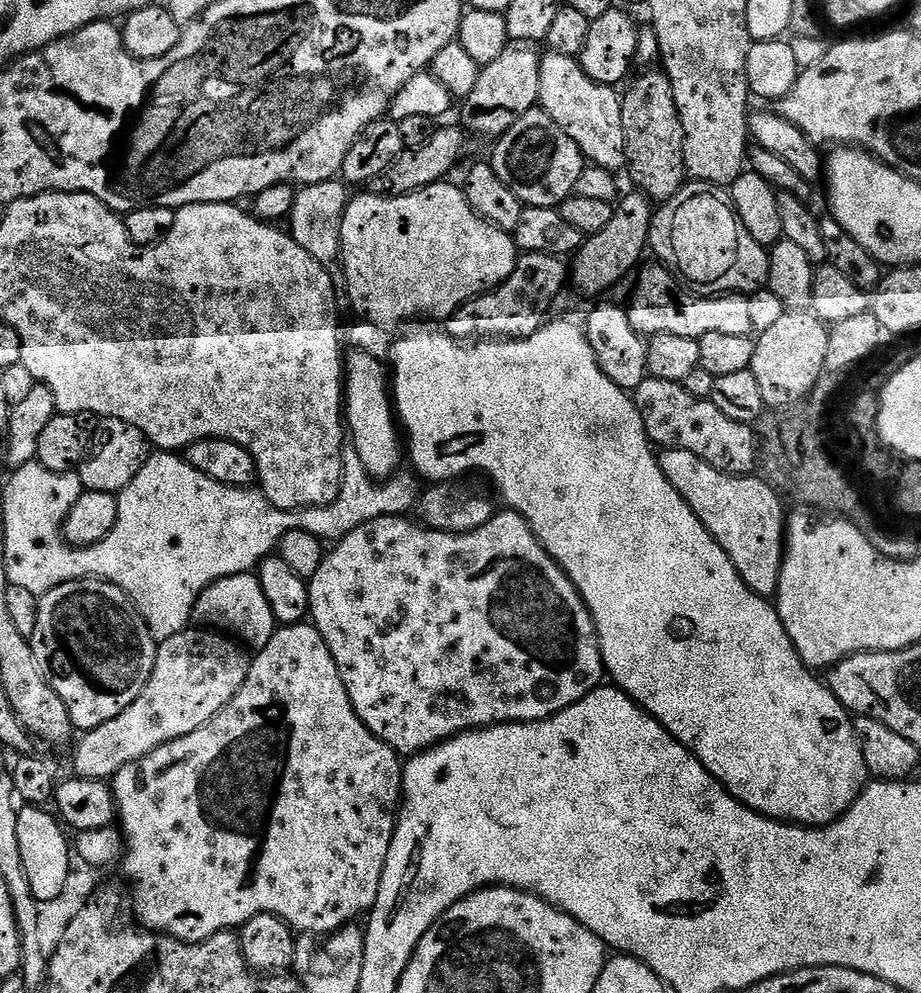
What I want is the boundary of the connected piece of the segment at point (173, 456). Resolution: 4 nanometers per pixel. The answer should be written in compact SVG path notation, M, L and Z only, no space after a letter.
M348 446L344 450L344 477L340 483L340 496L329 504L326 508L302 508L299 512L287 512L281 508L276 508L264 496L263 491L257 490L255 487L249 486L246 488L235 488L229 484L218 482L214 478L210 478L206 474L202 474L198 470L194 470L194 466L190 466L187 459L183 455L174 452L157 451L155 454L149 455L148 461L142 466L142 470L138 470L138 474L134 478L134 482L130 482L130 486L126 486L124 491L118 496L118 518L114 530L110 530L110 534L102 542L91 544L88 548L74 548L64 538L64 523L70 514L70 510L74 506L74 502L78 502L81 494L80 478L76 472L51 472L46 470L39 462L33 462L15 469L11 474L12 477L8 480L8 485L4 488L4 504L2 510L6 514L6 574L8 582L11 586L22 586L22 590L30 590L37 598L44 595L45 592L54 590L58 586L62 586L71 580L87 580L89 578L99 578L109 580L114 586L118 586L132 600L133 606L140 612L140 616L146 622L146 626L152 631L152 637L157 642L166 638L174 638L174 634L183 632L185 628L193 623L196 603L203 592L208 589L214 582L218 582L227 576L237 576L243 572L252 572L259 565L261 560L273 555L280 547L280 540L286 534L290 534L290 530L306 530L310 534L314 534L321 542L335 542L346 538L346 534L350 534L354 530L358 530L358 526L362 526L366 522L370 522L374 518L382 518L383 516L404 516L411 513L416 507L416 501L420 499L422 491L421 477L413 474L411 471L404 470L399 474L383 481L377 482L372 479L372 476L366 470L366 466L362 466L362 458L358 458L356 449Z

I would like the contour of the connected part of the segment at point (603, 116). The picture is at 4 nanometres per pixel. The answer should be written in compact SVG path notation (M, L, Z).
M549 55L539 74L539 107L597 168L618 172L627 167L621 97L611 85L596 84L575 57Z

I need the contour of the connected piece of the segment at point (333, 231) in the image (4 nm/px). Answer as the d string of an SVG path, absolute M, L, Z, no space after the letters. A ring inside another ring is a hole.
M341 179L303 185L295 196L294 206L288 217L289 233L308 254L315 258L334 282L337 305L347 303L344 270L340 258L341 222L350 199L347 185ZM348 191L348 192L347 192Z

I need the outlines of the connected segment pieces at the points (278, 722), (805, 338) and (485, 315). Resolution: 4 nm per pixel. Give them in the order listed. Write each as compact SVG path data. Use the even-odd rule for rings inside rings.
M301 622L299 624L286 624L277 627L275 634L270 638L270 642L266 642L266 646L259 649L251 657L252 665L250 666L250 674L246 678L246 682L242 682L242 690L238 690L238 694L234 694L234 698L224 709L218 714L214 714L214 718L210 718L210 722L206 722L206 726L202 726L198 730L194 730L194 734L186 734L186 738L178 738L174 742L166 742L162 746L155 748L150 754L146 754L137 763L128 764L122 770L118 770L115 776L111 777L112 796L116 799L116 814L118 817L118 828L122 833L122 844L126 851L122 856L122 865L124 864L124 876L132 883L132 904L136 907L136 916L143 927L153 932L163 932L166 936L172 936L176 940L184 940L188 944L200 944L206 938L210 938L219 932L227 932L229 930L239 930L250 918L261 916L262 914L270 914L277 916L279 920L288 923L288 927L300 934L311 934L314 936L326 936L329 932L338 932L345 928L346 925L359 921L365 914L371 913L373 906L376 905L378 898L378 890L382 882L382 874L386 866L386 858L390 854L390 842L392 835L396 829L396 818L398 809L402 803L402 789L404 786L404 769L402 767L401 757L390 746L386 746L386 742L382 742L368 727L362 722L362 718L358 718L358 714L354 710L354 706L350 702L350 698L346 694L346 686L342 682L342 674L338 674L338 666L334 662L334 658L330 654L330 646L326 646L326 642L322 638L322 634L316 629L316 625L311 622Z
M785 310L771 330L755 337L756 349L752 359L752 373L758 381L765 409L788 408L800 399L810 397L812 387L826 370L826 346L829 329L811 311Z
M525 252L514 266L514 272L491 292L476 296L462 305L446 321L449 336L461 342L477 338L507 338L525 340L543 328L550 316L552 299L566 288L566 264L559 256Z

